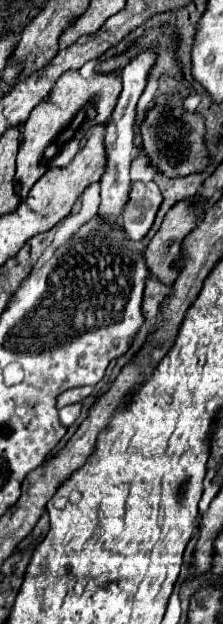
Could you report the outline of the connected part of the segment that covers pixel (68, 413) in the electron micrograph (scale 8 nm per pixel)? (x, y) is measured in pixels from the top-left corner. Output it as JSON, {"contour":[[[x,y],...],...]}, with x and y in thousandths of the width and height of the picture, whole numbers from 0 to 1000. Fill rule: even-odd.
{"contour":[[[341,644],[341,647],[314,647],[314,651],[287,651],[278,657],[269,657],[269,676],[305,686],[305,683],[323,683],[332,679],[332,673],[359,667],[359,654],[368,654],[368,647],[359,644]]]}

